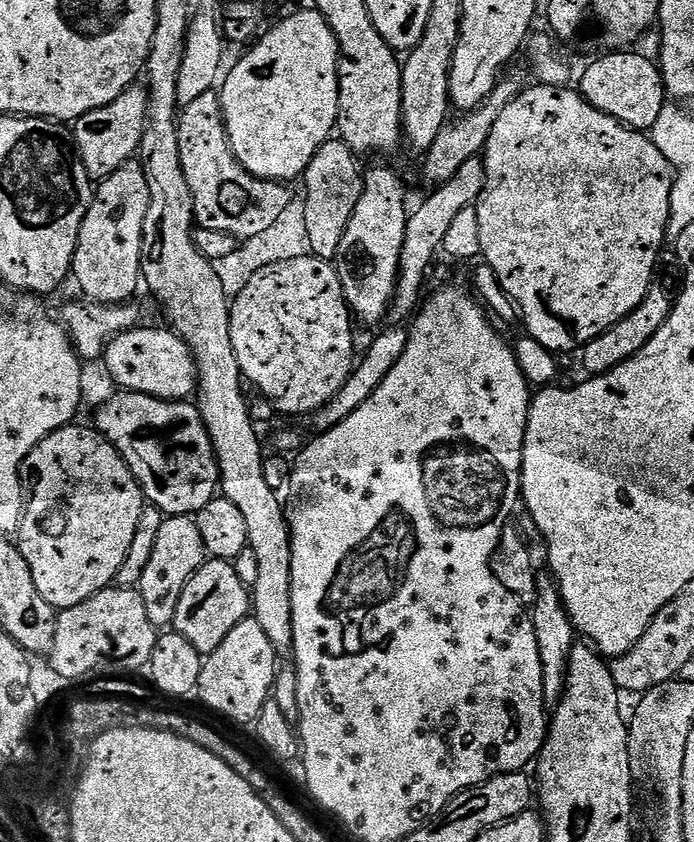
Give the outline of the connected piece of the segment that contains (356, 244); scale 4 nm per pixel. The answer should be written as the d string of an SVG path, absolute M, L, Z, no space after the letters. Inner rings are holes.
M376 164L363 173L363 178L364 189L354 206L354 214L350 214L334 263L349 311L359 323L376 324L387 317L396 292L410 208L404 205L404 184L394 169Z

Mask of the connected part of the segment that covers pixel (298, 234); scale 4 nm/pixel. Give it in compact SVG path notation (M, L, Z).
M294 196L287 204L285 211L281 213L277 221L267 230L262 230L261 234L239 243L234 251L228 252L222 258L212 261L214 272L219 281L222 282L222 288L230 298L235 298L238 293L246 288L250 278L258 270L264 269L274 262L290 261L291 258L300 258L311 255L310 238L306 231L306 210L301 197Z

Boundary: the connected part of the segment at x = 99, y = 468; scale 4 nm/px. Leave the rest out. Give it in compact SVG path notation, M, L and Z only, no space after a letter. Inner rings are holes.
M73 422L64 428L54 430L22 462L24 475L28 476L24 517L18 533L18 547L22 558L30 566L30 574L34 574L34 586L38 586L38 594L50 602L57 610L73 608L86 598L98 594L115 581L122 562L126 559L126 550L130 550L130 542L134 542L134 530L138 526L138 518L145 506L144 492L138 486L134 474L128 469L128 463L120 457L120 452L101 436L95 427L83 428L80 422ZM60 496L68 500L68 512L76 512L80 508L80 528L76 528L76 520L68 520L68 528L64 528L64 536L44 536L40 532L40 520L44 520L44 512L52 512L56 504L60 504Z

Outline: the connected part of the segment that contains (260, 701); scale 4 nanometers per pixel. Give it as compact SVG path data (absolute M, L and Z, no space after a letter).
M254 618L238 622L218 650L203 657L204 665L200 671L198 697L208 708L213 708L228 720L251 725L262 714L262 706L273 695L278 669L278 657L270 638L262 631L262 626Z

